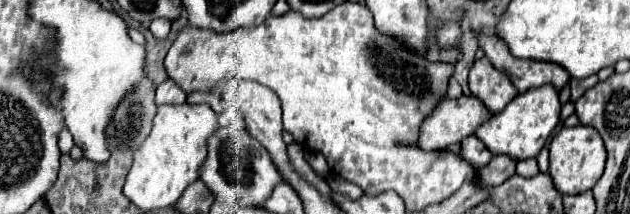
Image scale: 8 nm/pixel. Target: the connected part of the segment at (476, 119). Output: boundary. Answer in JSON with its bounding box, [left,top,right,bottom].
[415,96,491,150]

